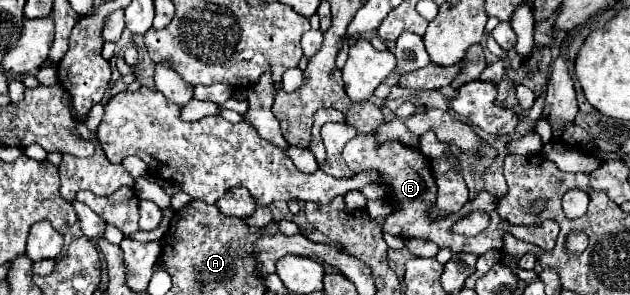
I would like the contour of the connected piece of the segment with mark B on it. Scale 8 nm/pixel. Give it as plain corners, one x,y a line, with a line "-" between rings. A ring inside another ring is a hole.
357,134
351,142
347,142
347,146
343,148
343,160
347,162
347,166
359,174
359,172
379,172
379,186
387,186
389,188
389,198
395,204
395,212
391,212
385,220
383,232
399,236
399,238
423,238
429,242
435,242
439,248
449,248
453,252
469,252
475,256
485,254
487,250
501,250
503,248
503,236
509,232
511,224
503,218
499,218
497,212
497,198
489,192
479,192
473,200
469,200
459,212
455,214
445,214
437,220
431,218
431,208
435,206
435,198
437,198
437,182
431,170
431,162
429,158
413,146
405,146
401,142
377,142
373,134
-
473,210
485,210
491,216
491,224
487,226
487,230
483,230
479,236
475,238
463,238
453,234
449,228
453,222
457,222
459,218
467,216

